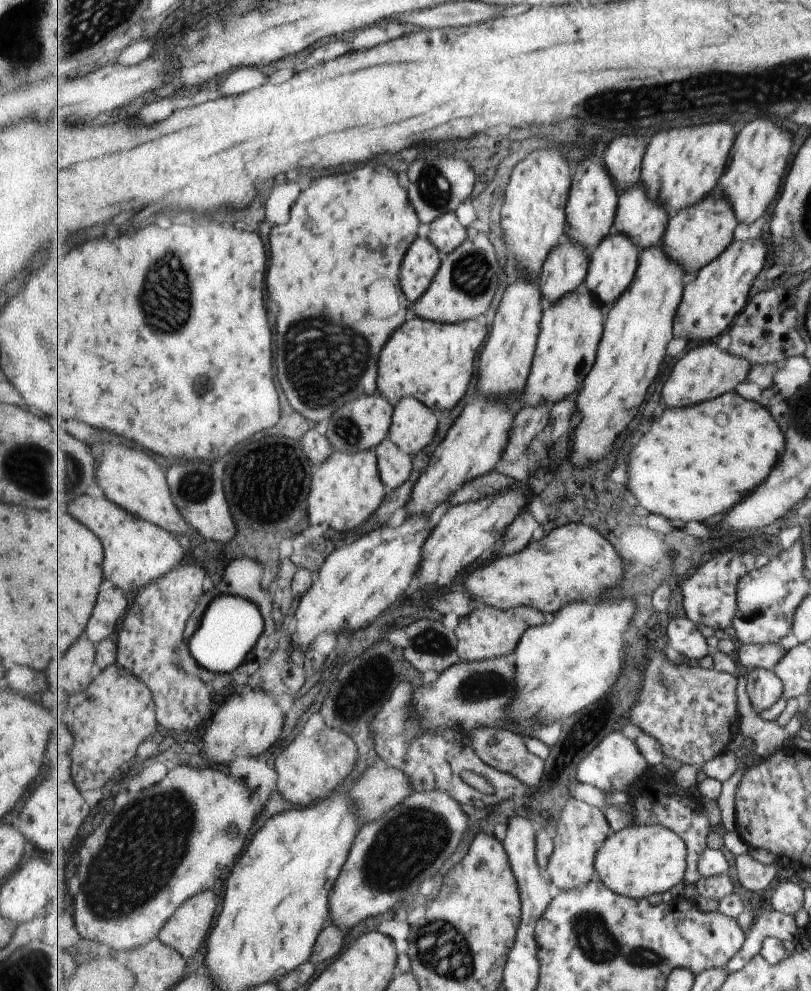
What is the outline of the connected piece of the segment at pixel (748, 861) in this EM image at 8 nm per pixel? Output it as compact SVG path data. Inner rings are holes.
M750 852L747 854L741 854L735 858L736 861L736 875L738 876L738 882L746 889L749 890L765 890L769 888L769 884L777 878L776 866L782 867L779 863L775 865L766 865L759 862Z

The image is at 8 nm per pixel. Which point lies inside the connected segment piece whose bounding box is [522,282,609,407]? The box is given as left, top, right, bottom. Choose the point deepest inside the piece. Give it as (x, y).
(572, 329)

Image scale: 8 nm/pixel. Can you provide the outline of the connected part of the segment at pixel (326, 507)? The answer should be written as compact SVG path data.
M375 450L371 451L335 451L331 458L325 461L315 471L312 478L311 492L309 495L309 524L330 524L331 528L349 532L357 526L361 526L372 512L379 508L383 502L387 490L385 483L382 481L381 472L378 467L378 456Z

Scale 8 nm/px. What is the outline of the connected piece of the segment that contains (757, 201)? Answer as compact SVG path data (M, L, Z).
M753 118L738 132L733 148L735 152L731 152L731 164L727 164L727 172L723 174L723 180L719 181L718 186L727 194L731 192L729 200L731 204L735 204L735 214L739 221L753 224L769 210L769 204L781 190L783 176L789 166L791 148L791 134L781 128L777 130L777 124L767 118Z

